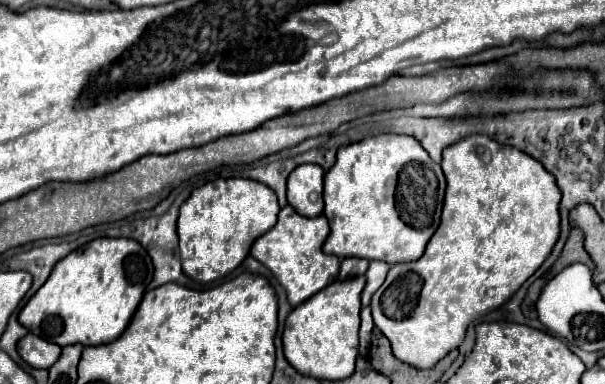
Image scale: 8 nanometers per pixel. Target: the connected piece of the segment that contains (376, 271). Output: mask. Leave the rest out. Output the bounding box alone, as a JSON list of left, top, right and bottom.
[363,262,389,308]

